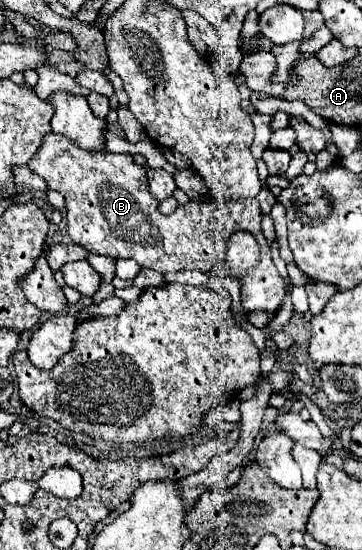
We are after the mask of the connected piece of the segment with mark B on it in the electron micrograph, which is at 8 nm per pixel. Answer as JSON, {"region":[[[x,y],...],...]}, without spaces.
{"region":[[[50,133],[44,139],[40,151],[28,165],[46,181],[48,189],[62,193],[66,199],[70,239],[94,255],[114,259],[132,257],[140,267],[154,269],[162,275],[199,270],[214,277],[229,276],[231,272],[225,268],[225,263],[228,263],[230,235],[234,231],[250,231],[260,245],[260,261],[250,271],[238,275],[242,285],[242,307],[246,311],[276,311],[280,307],[284,299],[284,279],[278,275],[270,247],[262,235],[260,207],[256,199],[234,203],[220,203],[214,199],[204,203],[186,203],[182,205],[182,213],[162,215],[156,199],[152,199],[148,191],[146,169],[136,165],[132,155],[88,151],[56,133]]]}

